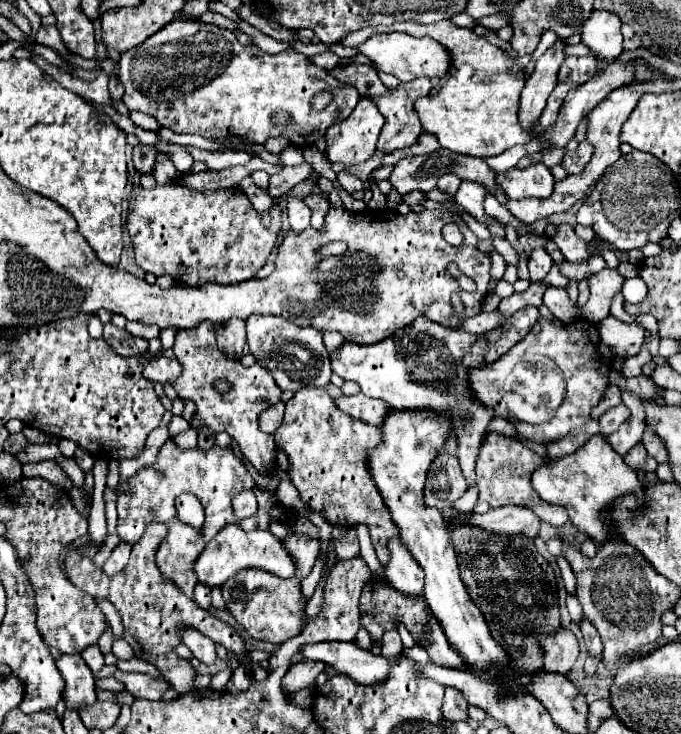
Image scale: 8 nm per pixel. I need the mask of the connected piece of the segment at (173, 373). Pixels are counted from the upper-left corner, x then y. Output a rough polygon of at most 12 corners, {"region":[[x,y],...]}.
{"region":[[158,355],[144,367],[154,383],[174,383],[182,367],[176,359]]}

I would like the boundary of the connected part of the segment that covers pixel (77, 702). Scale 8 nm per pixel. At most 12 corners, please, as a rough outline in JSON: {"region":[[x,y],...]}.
{"region":[[60,655],[68,709],[96,701],[94,675],[80,655]]}

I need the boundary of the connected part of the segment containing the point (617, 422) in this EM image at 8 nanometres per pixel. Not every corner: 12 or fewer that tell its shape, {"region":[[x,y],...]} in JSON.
{"region":[[626,405],[608,409],[600,419],[600,435],[610,437],[626,419]]}

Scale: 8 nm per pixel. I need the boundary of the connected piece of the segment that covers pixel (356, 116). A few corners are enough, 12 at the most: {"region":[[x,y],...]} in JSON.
{"region":[[362,97],[348,119],[326,131],[330,163],[364,163],[384,117]]}

